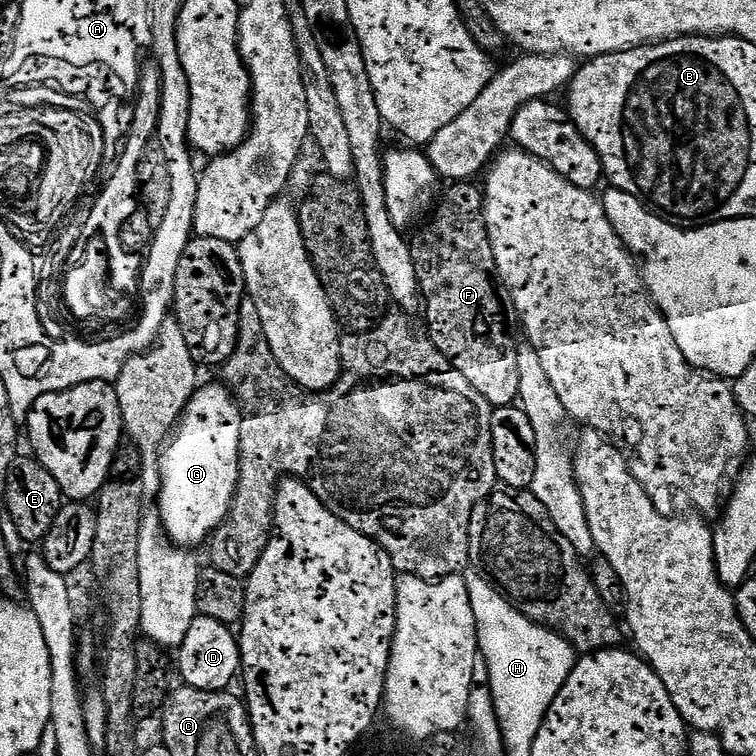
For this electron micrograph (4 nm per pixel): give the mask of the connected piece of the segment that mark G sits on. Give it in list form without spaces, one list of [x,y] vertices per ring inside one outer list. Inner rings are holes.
[[[223,383],[197,387],[196,393],[184,407],[184,415],[174,429],[174,435],[167,441],[160,461],[160,509],[158,515],[164,526],[164,534],[177,548],[195,549],[209,539],[228,516],[238,490],[239,444],[241,439],[242,418],[236,397]]]

